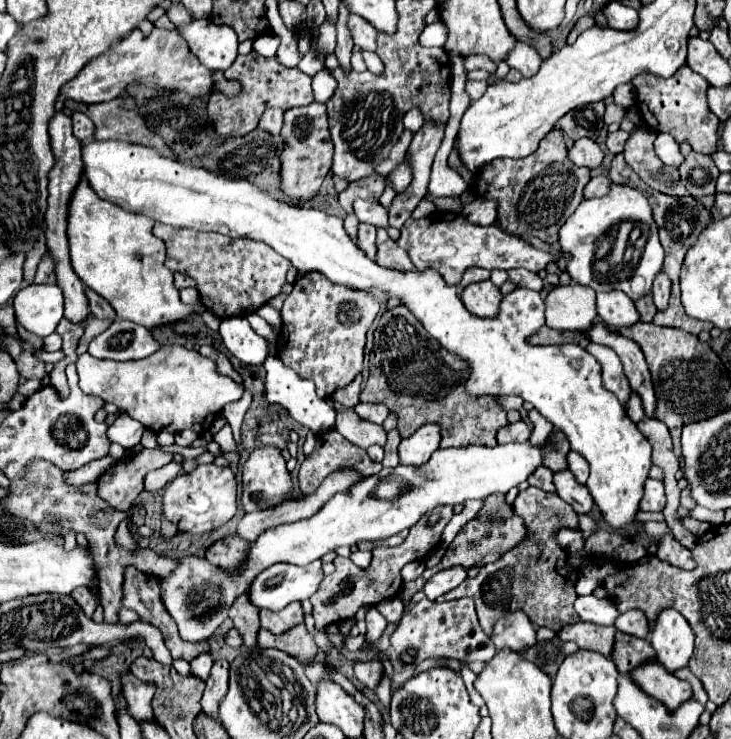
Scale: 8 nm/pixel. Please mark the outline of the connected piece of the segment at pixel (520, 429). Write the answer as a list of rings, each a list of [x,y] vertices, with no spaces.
[[[519,421],[519,423],[513,423],[513,425],[507,425],[503,427],[499,433],[497,433],[497,441],[503,445],[503,443],[523,443],[523,441],[529,441],[531,437],[531,429],[525,421]]]

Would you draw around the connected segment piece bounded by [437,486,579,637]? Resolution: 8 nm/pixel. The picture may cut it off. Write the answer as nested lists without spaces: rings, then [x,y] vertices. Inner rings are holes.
[[[529,486],[529,489],[519,492],[513,503],[513,509],[515,509],[516,515],[525,519],[525,524],[529,531],[528,535],[531,536],[529,541],[525,539],[523,545],[511,549],[499,561],[483,565],[475,577],[467,577],[461,585],[457,585],[455,589],[447,591],[437,601],[451,601],[451,599],[457,599],[457,597],[473,597],[473,601],[477,603],[479,623],[481,623],[483,631],[489,637],[493,633],[493,625],[501,617],[505,617],[509,613],[515,613],[517,609],[523,611],[533,625],[537,625],[537,627],[549,627],[553,631],[561,631],[561,627],[565,627],[567,623],[575,623],[575,617],[571,613],[571,603],[575,601],[577,571],[571,569],[571,567],[567,567],[567,563],[563,561],[563,557],[567,555],[567,551],[557,543],[555,535],[557,535],[559,529],[565,529],[565,527],[567,529],[579,529],[579,517],[575,515],[575,511],[573,511],[573,507],[569,503],[563,503],[563,499],[559,499],[557,493],[545,493],[545,491],[541,491],[541,489],[537,489],[534,486]]]

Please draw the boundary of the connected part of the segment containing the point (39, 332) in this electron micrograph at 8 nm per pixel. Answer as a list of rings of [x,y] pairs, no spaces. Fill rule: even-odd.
[[[33,283],[17,291],[13,307],[15,307],[17,321],[27,331],[31,331],[37,337],[47,337],[57,329],[59,321],[63,319],[63,291],[59,285],[35,285]]]

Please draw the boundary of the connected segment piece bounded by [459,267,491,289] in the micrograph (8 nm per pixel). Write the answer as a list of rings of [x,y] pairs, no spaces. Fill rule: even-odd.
[[[473,267],[471,271],[467,271],[467,275],[463,275],[463,279],[461,279],[459,287],[461,287],[461,289],[465,289],[465,287],[467,287],[467,285],[471,285],[471,283],[481,283],[481,281],[487,281],[489,277],[491,277],[491,273],[489,273],[489,271],[483,271],[483,269]]]

